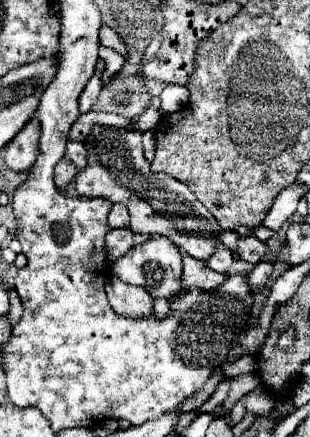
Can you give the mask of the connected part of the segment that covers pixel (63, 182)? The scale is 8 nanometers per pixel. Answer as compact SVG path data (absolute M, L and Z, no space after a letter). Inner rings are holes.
M62 158L56 168L54 168L54 180L56 180L56 186L58 188L64 188L68 186L72 180L74 180L74 174L76 174L76 166L72 162L68 162L66 158Z

